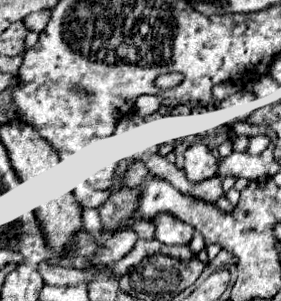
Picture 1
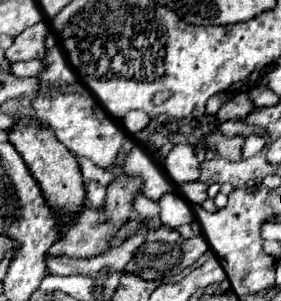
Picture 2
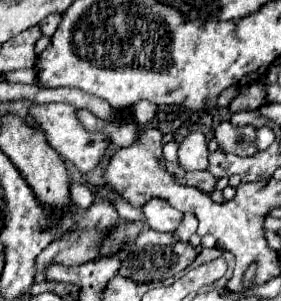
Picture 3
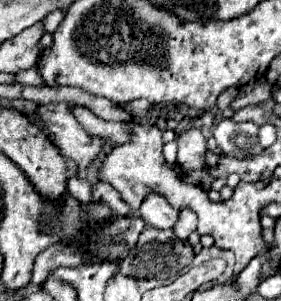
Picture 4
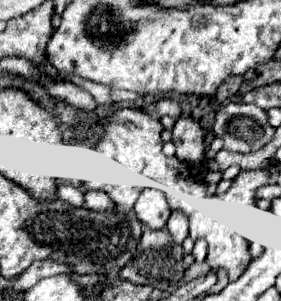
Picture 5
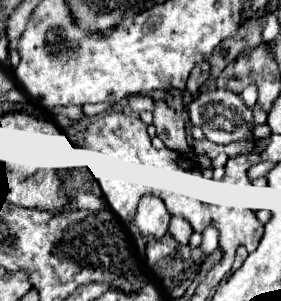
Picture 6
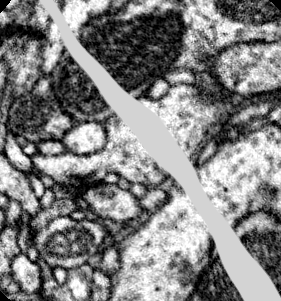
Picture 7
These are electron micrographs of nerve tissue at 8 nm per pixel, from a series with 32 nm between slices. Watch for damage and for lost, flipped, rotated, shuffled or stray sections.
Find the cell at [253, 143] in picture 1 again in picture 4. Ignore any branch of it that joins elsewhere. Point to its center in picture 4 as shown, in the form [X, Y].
[267, 136]

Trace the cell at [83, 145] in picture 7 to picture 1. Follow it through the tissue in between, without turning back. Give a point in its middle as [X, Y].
[169, 230]

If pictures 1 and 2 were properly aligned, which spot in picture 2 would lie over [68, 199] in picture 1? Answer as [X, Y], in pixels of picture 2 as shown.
[75, 180]

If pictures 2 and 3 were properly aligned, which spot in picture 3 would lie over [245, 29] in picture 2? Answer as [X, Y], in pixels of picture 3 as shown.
[253, 24]

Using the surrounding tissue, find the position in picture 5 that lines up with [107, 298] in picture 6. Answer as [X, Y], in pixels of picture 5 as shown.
[58, 279]

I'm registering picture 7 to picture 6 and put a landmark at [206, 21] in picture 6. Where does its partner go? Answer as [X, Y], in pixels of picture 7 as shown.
[136, 300]

